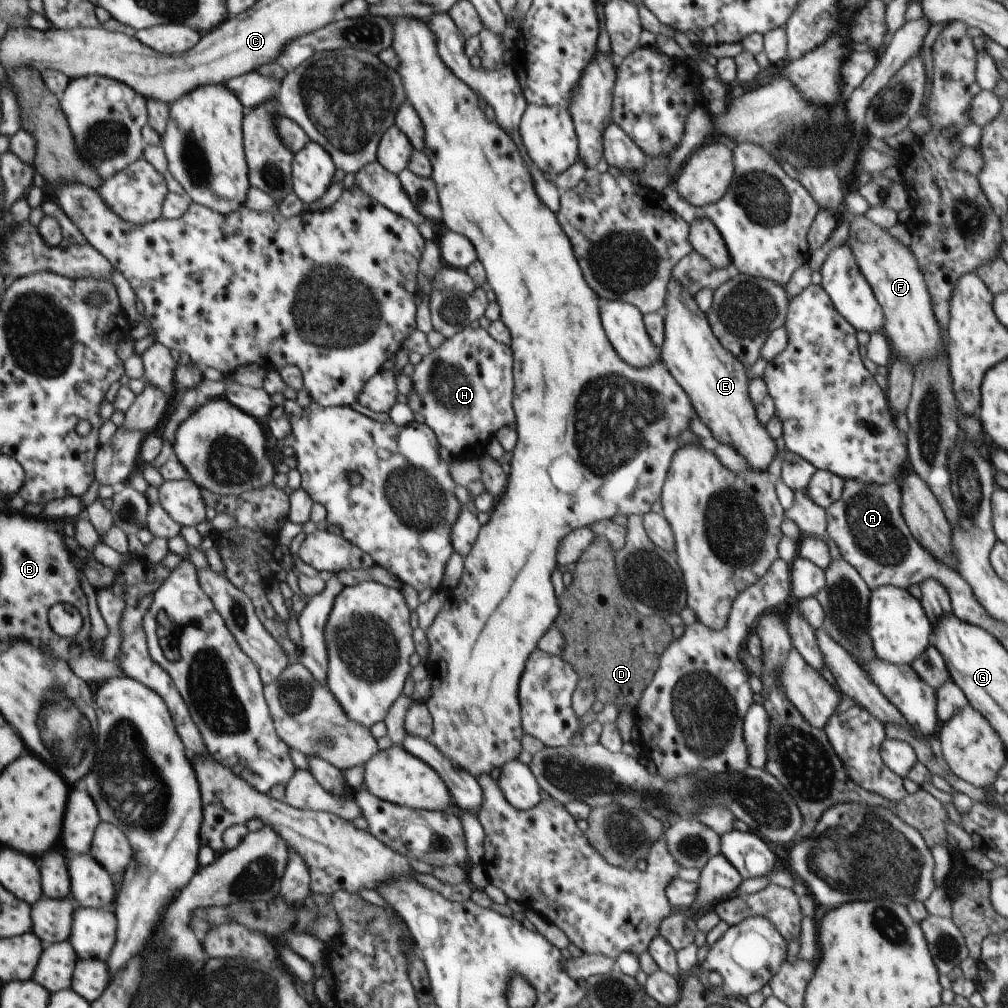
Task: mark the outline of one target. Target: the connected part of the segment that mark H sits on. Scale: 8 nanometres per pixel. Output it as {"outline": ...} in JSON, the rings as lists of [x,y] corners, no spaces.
{"outline":[[[462,329],[458,334],[447,338],[439,348],[433,349],[413,368],[414,374],[410,377],[413,380],[413,391],[406,395],[407,404],[412,412],[424,416],[426,424],[435,432],[440,446],[450,450],[454,460],[480,459],[480,451],[496,438],[502,427],[514,428],[516,417],[512,404],[513,352],[511,346],[494,340],[486,329]]]}

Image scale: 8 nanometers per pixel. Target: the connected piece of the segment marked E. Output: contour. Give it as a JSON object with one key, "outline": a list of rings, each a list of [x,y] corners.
{"outline":[[[672,276],[669,281],[669,285],[667,286],[667,297],[665,298],[665,306],[663,310],[665,320],[665,339],[663,340],[663,345],[659,350],[661,360],[664,366],[666,366],[666,368],[670,371],[670,374],[675,378],[675,381],[690,397],[691,406],[695,408],[696,419],[702,421],[711,430],[711,433],[713,434],[712,442],[733,446],[743,457],[745,457],[748,466],[751,467],[750,469],[754,469],[755,471],[767,471],[768,466],[771,466],[770,463],[777,456],[776,441],[770,436],[770,433],[765,427],[766,425],[763,425],[759,421],[756,407],[749,395],[749,378],[747,377],[747,370],[745,366],[729,350],[726,350],[722,344],[720,344],[718,337],[714,336],[714,333],[712,332],[710,323],[707,319],[707,314],[704,314],[704,311],[697,305],[695,298],[690,295],[680,283],[674,281]]]}

